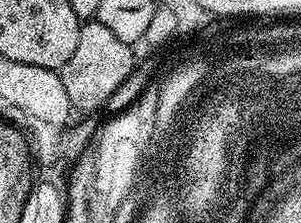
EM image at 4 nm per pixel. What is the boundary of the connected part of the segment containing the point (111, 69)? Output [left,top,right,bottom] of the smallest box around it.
[59,19,135,114]

